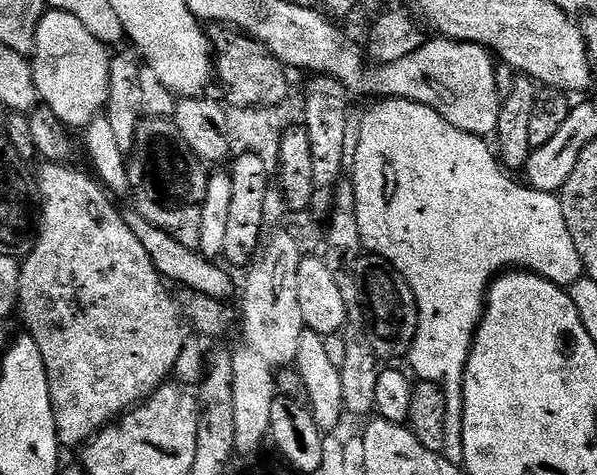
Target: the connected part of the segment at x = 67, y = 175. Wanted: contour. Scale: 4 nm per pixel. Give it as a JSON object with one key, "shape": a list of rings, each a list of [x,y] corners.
{"shape":[[[60,161],[45,162],[45,167],[40,171],[40,183],[38,179],[38,195],[42,200],[42,207],[44,203],[44,212],[42,212],[41,215],[39,212],[38,234],[35,236],[31,251],[28,252],[20,268],[20,297],[18,300],[18,315],[19,318],[24,318],[23,330],[27,332],[27,334],[31,335],[32,340],[34,340],[34,342],[38,345],[38,353],[42,353],[42,361],[46,365],[46,377],[48,378],[48,384],[50,385],[50,401],[52,402],[52,412],[54,413],[54,421],[56,422],[56,436],[58,436],[61,444],[63,444],[65,448],[76,446],[79,448],[81,445],[87,444],[93,437],[99,435],[109,423],[119,419],[121,415],[131,411],[133,407],[145,402],[149,395],[152,395],[160,388],[165,380],[167,380],[164,378],[169,378],[169,376],[173,374],[175,363],[178,361],[179,353],[183,351],[183,347],[186,342],[186,335],[184,335],[185,324],[182,322],[182,315],[178,310],[177,300],[174,298],[174,295],[171,295],[171,293],[167,291],[169,288],[166,286],[165,280],[161,279],[160,274],[154,269],[154,265],[150,261],[150,257],[146,257],[146,249],[142,249],[142,245],[138,241],[138,237],[134,237],[134,233],[130,233],[130,225],[126,225],[123,214],[121,214],[119,210],[116,212],[115,209],[108,204],[109,196],[106,194],[105,188],[101,186],[95,178],[90,177],[90,179],[87,179],[82,172],[75,171],[72,167],[63,167],[62,164],[56,162]]]}

